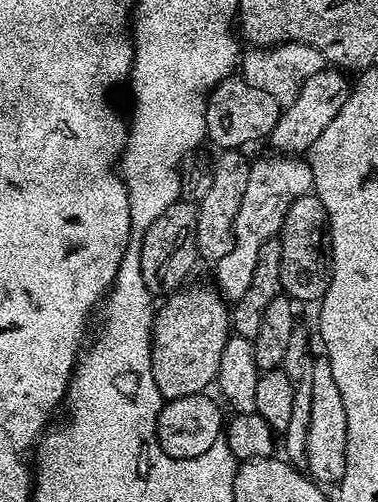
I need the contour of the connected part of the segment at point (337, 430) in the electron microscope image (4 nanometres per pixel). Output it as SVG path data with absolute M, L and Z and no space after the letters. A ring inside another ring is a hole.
M324 358L312 361L307 379L311 382L311 426L307 426L307 454L304 465L312 479L322 486L340 485L347 470L347 409L343 406L343 394L331 374L331 362Z

